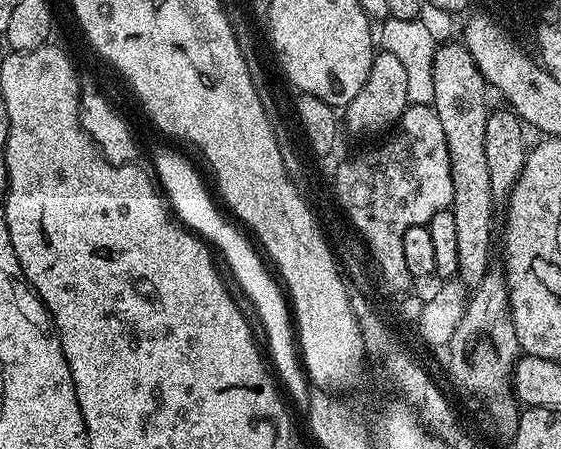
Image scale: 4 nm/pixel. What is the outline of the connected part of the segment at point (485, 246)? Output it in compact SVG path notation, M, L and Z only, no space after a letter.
M464 43L438 45L433 60L432 106L444 129L453 176L450 210L457 224L458 281L468 288L481 284L491 263L491 216L497 200L489 188L489 163L485 155L485 124L490 114L489 93L483 74Z

